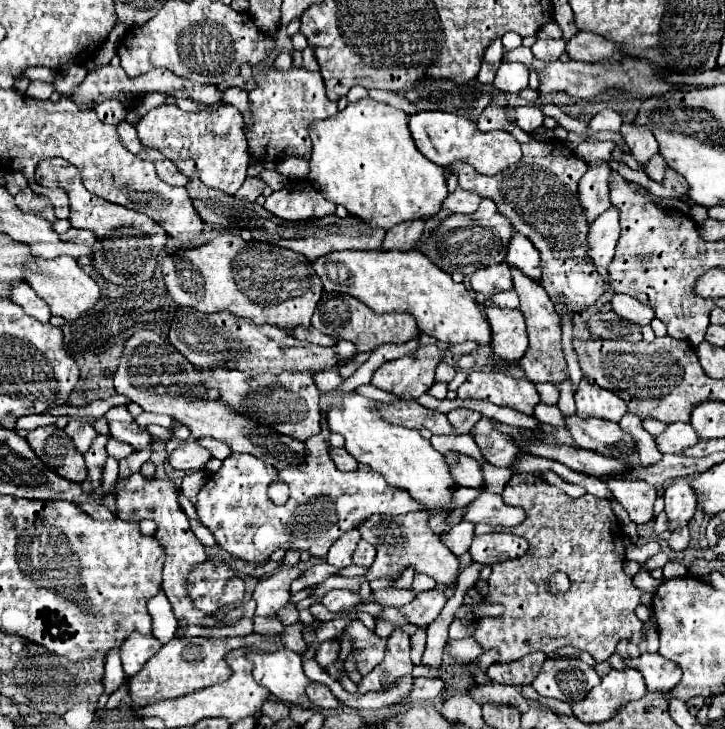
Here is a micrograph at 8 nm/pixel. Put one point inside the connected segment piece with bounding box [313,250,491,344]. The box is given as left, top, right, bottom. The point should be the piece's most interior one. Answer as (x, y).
(445, 310)

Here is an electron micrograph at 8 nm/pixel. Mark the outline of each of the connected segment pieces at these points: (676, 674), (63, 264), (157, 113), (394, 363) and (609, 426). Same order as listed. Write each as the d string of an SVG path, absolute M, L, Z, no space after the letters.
M645 652L639 658L625 658L627 666L637 668L645 682L647 682L647 690L671 690L679 680L681 680L681 670L675 662L663 658L661 654L651 654Z
M33 256L33 262L37 264L37 270L25 270L25 282L37 292L41 300L49 304L51 314L63 316L65 320L75 320L87 314L99 300L99 286L79 268L71 256L57 256L53 260Z
M161 104L149 110L135 128L147 148L159 150L185 176L199 178L213 190L235 194L245 182L251 156L243 132L243 116L235 106L223 106L213 112L183 112L175 104Z
M435 344L421 346L415 356L403 356L385 362L371 378L371 384L393 394L417 398L435 382L435 368L443 360Z
M577 414L563 416L563 418L565 418L567 430L571 432L579 448L595 450L605 456L619 456L619 458L625 458L625 462L629 462L627 456L615 450L615 444L619 440L625 440L633 446L635 440L629 434L625 434L617 422L605 422L601 418L579 418Z

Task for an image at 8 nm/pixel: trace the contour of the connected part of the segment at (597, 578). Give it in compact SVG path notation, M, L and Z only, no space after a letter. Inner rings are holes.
M541 478L515 482L505 486L503 502L525 510L525 522L515 528L517 536L529 542L529 550L521 558L493 566L485 600L501 604L505 610L497 618L475 620L473 638L477 644L483 650L497 650L499 664L519 660L533 650L551 654L563 646L585 650L595 662L605 662L621 638L637 644L643 622L635 616L635 608L641 604L643 590L623 572L623 534L609 502L593 494L571 498ZM555 570L567 572L571 580L565 596L553 596L545 586Z

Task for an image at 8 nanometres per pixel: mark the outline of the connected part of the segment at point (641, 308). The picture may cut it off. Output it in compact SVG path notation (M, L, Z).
M615 294L613 300L611 300L611 306L613 306L613 312L619 314L621 318L633 322L633 324L639 324L639 326L645 326L653 320L653 310L647 308L645 304L637 302L635 298L627 296L627 294Z

